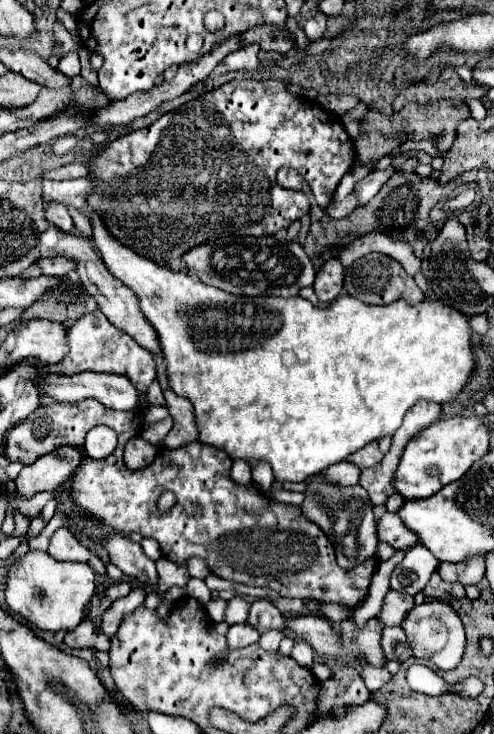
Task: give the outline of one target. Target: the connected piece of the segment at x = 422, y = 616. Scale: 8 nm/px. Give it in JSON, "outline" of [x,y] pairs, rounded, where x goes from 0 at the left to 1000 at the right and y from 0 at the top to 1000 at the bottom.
{"outline":[[[860,819],[852,824],[840,824],[824,841],[812,849],[812,857],[828,868],[828,879],[836,887],[836,895],[844,898],[872,898],[877,892],[893,890],[893,909],[897,914],[917,911],[941,887],[941,860],[929,838],[913,830],[905,819]]]}

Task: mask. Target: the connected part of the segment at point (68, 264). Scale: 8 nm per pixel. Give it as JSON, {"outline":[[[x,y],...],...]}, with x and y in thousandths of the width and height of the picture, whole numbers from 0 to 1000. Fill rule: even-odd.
{"outline":[[[83,350],[75,353],[75,361],[83,364],[87,375],[103,375],[103,377],[123,377],[136,375],[144,366],[152,366],[152,356],[132,350]]]}

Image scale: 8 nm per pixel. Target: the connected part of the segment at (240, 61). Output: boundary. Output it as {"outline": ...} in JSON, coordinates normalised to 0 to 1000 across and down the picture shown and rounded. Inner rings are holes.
{"outline":[[[512,59],[496,67],[484,67],[468,75],[460,75],[460,80],[451,80],[451,86],[443,86],[431,97],[431,102],[451,102],[464,97],[516,97],[528,91],[528,80],[524,80],[524,61]]]}

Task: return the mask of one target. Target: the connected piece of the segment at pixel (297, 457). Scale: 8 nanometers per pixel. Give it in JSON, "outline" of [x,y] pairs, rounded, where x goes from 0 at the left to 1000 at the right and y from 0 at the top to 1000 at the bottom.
{"outline":[[[172,287],[172,290],[184,296],[188,328],[200,337],[209,358],[233,377],[241,377],[277,402],[289,429],[318,451],[326,484],[338,497],[342,525],[358,538],[370,538],[391,549],[395,576],[403,584],[403,601],[427,604],[431,609],[443,609],[443,612],[455,612],[468,625],[492,625],[492,628],[504,628],[508,634],[516,634],[524,628],[545,631],[561,655],[617,655],[617,653],[642,647],[646,642],[658,642],[666,634],[702,625],[711,617],[739,609],[743,604],[800,590],[808,584],[808,579],[816,576],[824,557],[832,557],[840,552],[840,546],[848,546],[848,544],[868,544],[881,549],[913,546],[937,530],[937,525],[949,516],[953,503],[962,500],[962,492],[953,484],[953,470],[949,470],[953,446],[949,446],[945,432],[929,429],[925,424],[913,424],[913,418],[893,416],[889,410],[856,410],[856,413],[848,413],[848,418],[824,418],[816,410],[800,410],[791,416],[763,418],[763,416],[739,416],[739,413],[723,410],[719,405],[686,405],[666,418],[646,421],[609,405],[597,405],[597,407],[480,405],[480,402],[455,399],[447,394],[435,394],[427,388],[415,388],[383,372],[350,372],[346,366],[338,366],[306,353],[289,353],[285,347],[273,347],[273,342],[257,342],[257,337],[241,337],[233,331],[233,326],[225,326],[225,320],[217,320],[217,315],[209,315],[209,304],[200,304],[200,293],[192,287]]]}

